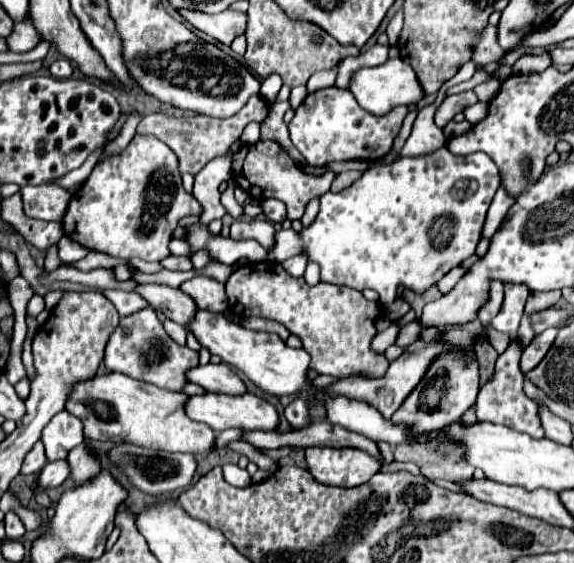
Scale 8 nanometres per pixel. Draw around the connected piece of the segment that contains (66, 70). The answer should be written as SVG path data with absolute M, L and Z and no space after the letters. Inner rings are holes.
M61 58L55 61L49 67L49 70L53 77L59 78L59 79L68 78L73 73L73 67L70 61L66 58Z

